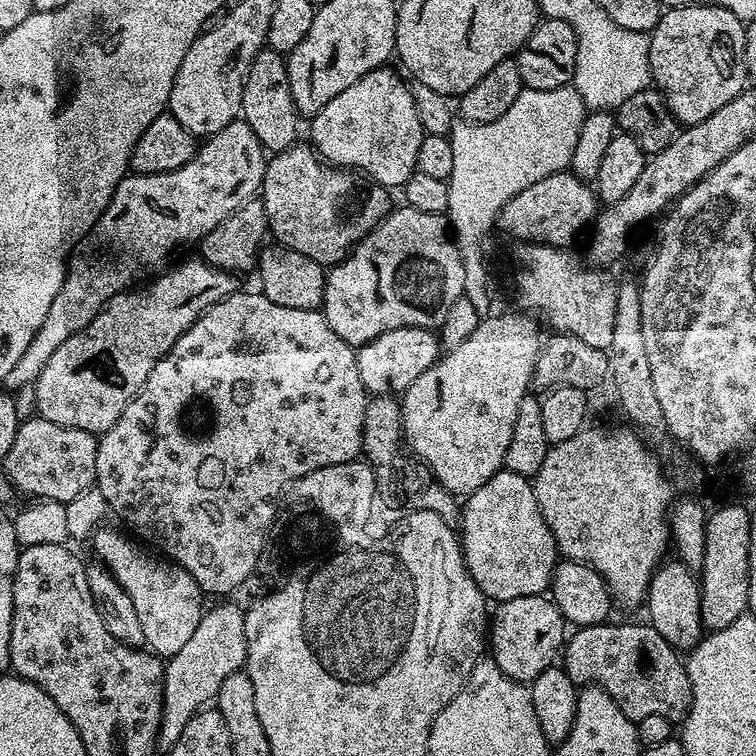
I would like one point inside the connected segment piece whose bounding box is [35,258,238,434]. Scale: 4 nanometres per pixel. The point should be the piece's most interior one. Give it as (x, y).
(89, 381)

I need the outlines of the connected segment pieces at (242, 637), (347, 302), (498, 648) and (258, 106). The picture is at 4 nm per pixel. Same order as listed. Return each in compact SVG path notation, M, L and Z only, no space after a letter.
M216 602L205 611L198 622L198 630L186 641L186 646L178 650L178 654L167 657L164 666L164 705L160 719L160 735L158 744L167 750L182 738L182 730L186 730L186 722L194 718L194 714L216 699L218 690L230 674L241 671L248 659L246 650L245 609L236 604Z
M407 206L389 211L379 226L365 240L360 241L347 258L327 269L324 282L322 311L330 330L346 343L359 346L386 334L386 330L398 330L398 326L422 326L439 329L449 313L450 306L465 295L466 273L456 237L444 214L426 214Z
M545 595L523 596L501 601L490 616L490 656L511 680L531 683L544 670L553 667L566 642L566 621L553 601Z
M263 47L254 58L250 70L246 74L246 82L242 90L240 116L254 130L258 142L269 153L275 154L292 147L297 143L302 117L294 106L294 98L290 94L290 78L288 62L281 53L270 47Z

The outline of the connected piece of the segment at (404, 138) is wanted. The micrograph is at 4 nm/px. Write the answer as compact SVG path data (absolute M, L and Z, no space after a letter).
M388 66L376 68L370 74L358 78L354 86L342 90L338 98L330 98L330 102L326 102L326 106L322 106L322 110L318 110L318 114L311 117L310 144L327 163L355 170L367 177L369 181L382 184L389 190L395 190L403 186L416 171L418 146L422 146L422 138L426 133L422 122L419 121L416 103L405 77L399 71L391 72L390 69L391 67Z

